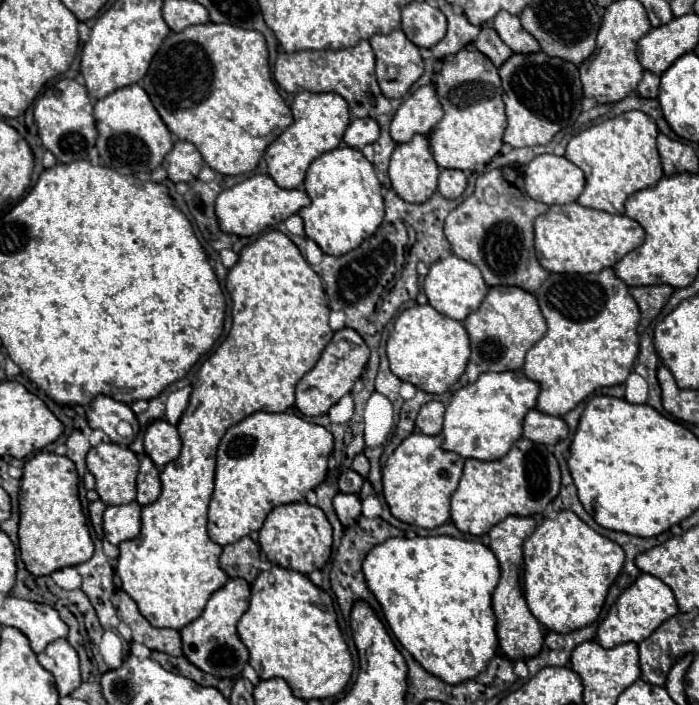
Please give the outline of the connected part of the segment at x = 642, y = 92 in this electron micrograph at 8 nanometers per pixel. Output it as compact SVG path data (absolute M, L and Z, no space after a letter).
M645 72L643 80L639 82L637 92L641 98L657 98L659 96L659 76L655 76L653 72Z

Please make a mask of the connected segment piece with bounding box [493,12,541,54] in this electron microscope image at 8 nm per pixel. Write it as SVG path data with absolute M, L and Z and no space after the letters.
M499 12L493 18L493 28L497 30L499 38L515 52L515 54L535 54L539 52L539 44L535 42L535 38L531 38L531 34L527 34L527 30L523 30L521 22L517 16L511 16L507 12Z

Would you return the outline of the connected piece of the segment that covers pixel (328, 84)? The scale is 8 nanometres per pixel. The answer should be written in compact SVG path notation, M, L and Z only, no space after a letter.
M367 40L345 50L303 50L293 54L283 52L275 62L273 78L289 94L299 94L303 90L315 94L335 92L345 98L349 112L355 118L367 118L375 106L377 96L381 94L375 78L375 54Z

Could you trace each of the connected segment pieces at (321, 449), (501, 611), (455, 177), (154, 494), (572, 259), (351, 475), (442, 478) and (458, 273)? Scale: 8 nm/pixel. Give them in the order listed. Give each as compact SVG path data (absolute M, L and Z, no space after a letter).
M257 412L231 426L217 448L215 492L209 504L209 538L227 546L261 530L267 514L281 504L301 502L327 474L327 458L333 450L333 434L323 426L281 412Z
M505 518L503 522L495 524L489 532L489 548L499 560L501 566L501 578L499 584L493 592L493 612L497 618L497 638L501 652L509 660L529 660L539 654L543 646L543 626L539 620L529 612L525 596L523 596L523 542L525 538L535 530L535 520L533 518Z
M441 170L439 176L439 194L447 200L459 198L467 188L467 178L461 170Z
M151 458L141 460L141 468L137 474L137 504L147 506L153 504L161 494L161 482L159 482L159 468L151 462Z
M577 202L563 206L549 206L549 210L535 218L535 252L539 264L555 274L591 274L611 268L625 254L643 244L643 228L627 218L613 216L601 210L585 208Z
M347 470L339 476L339 488L341 492L351 492L351 494L359 494L363 486L363 478L355 472L355 470Z
M415 432L407 436L383 466L383 498L391 514L419 528L437 528L449 520L449 500L457 490L463 458L441 448L441 436Z
M453 254L445 260L431 264L423 288L425 288L425 296L429 298L429 304L439 314L449 316L449 318L459 320L459 322L463 322L471 312L475 312L489 292L489 286L483 282L479 268L475 264L463 260L463 258L453 256Z

